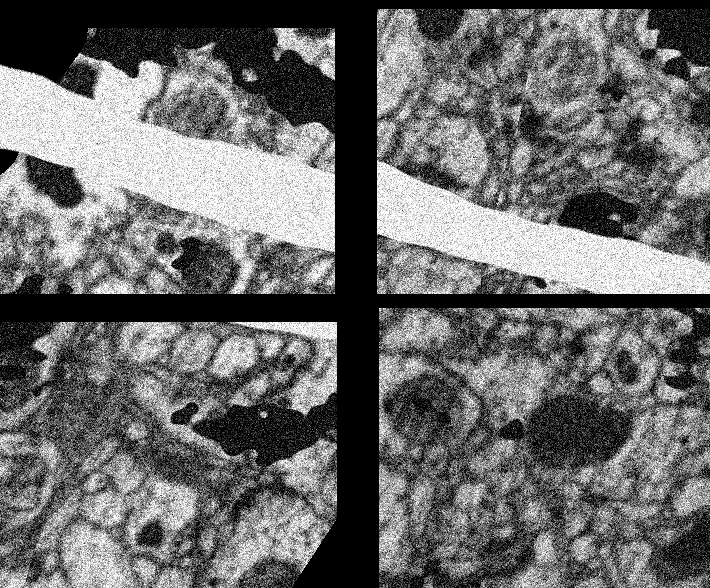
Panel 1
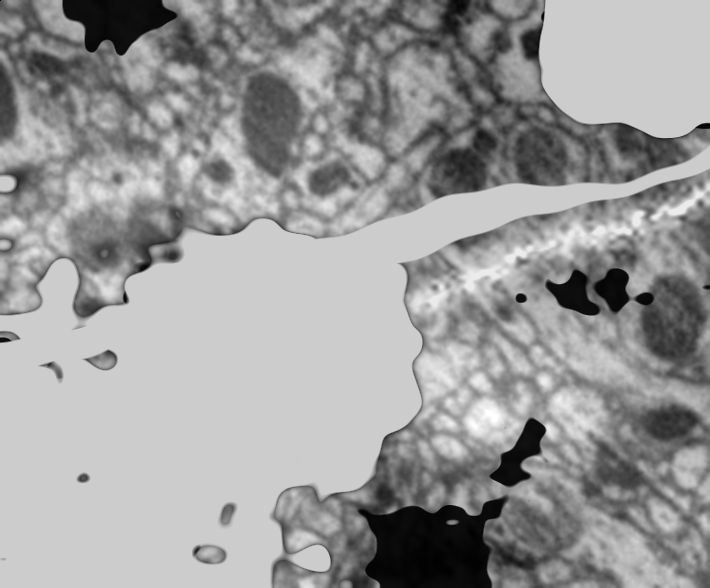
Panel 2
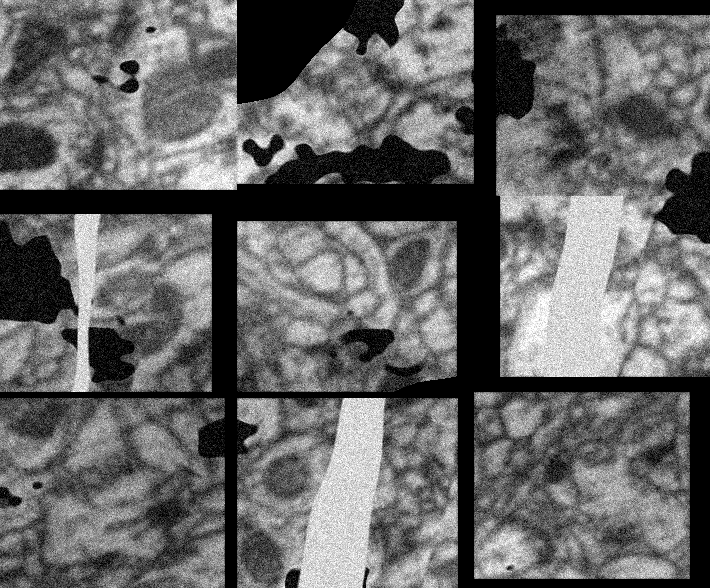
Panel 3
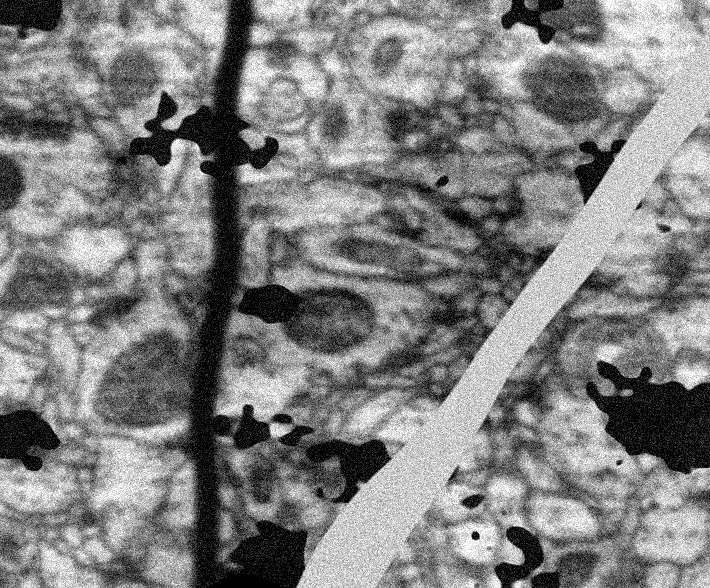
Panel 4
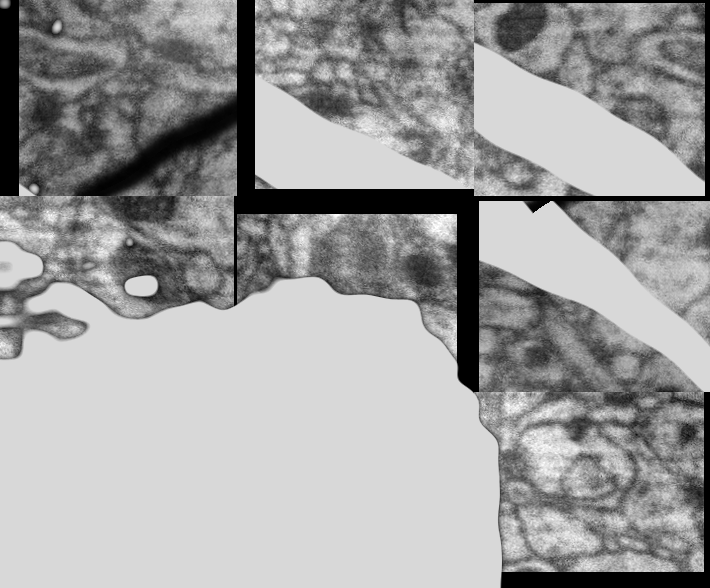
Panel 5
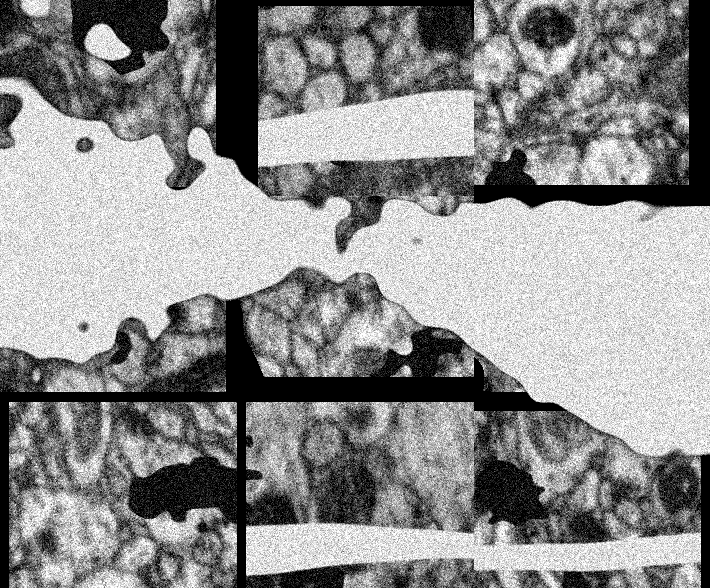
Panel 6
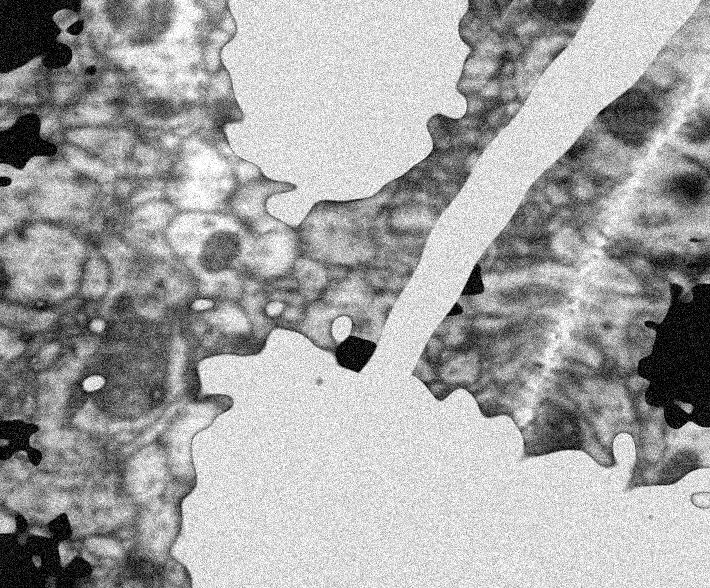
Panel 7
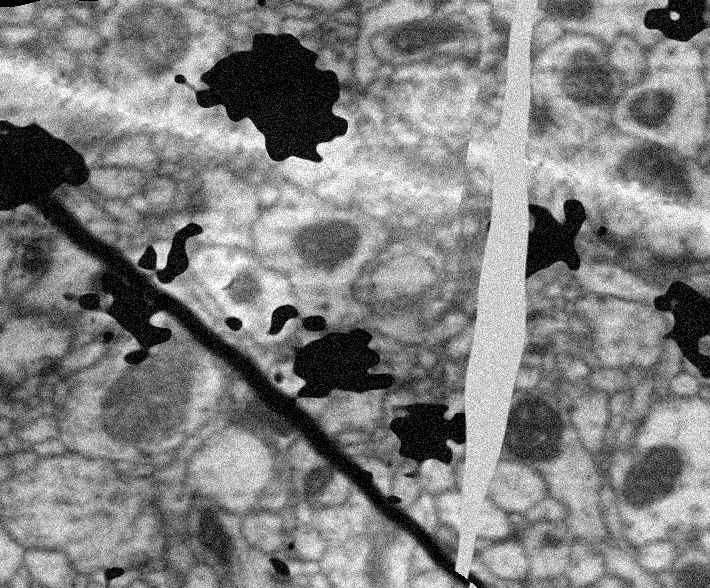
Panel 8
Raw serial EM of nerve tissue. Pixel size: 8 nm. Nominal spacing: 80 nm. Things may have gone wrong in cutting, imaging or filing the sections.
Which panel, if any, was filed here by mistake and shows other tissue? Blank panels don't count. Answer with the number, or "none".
none

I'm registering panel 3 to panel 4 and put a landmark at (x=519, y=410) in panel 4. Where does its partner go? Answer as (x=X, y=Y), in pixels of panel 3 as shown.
(x=548, y=495)

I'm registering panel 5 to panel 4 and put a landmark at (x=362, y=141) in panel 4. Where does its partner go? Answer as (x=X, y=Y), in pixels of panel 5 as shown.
(x=666, y=517)

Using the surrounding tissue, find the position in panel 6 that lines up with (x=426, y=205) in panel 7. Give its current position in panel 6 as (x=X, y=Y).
(x=38, y=457)

